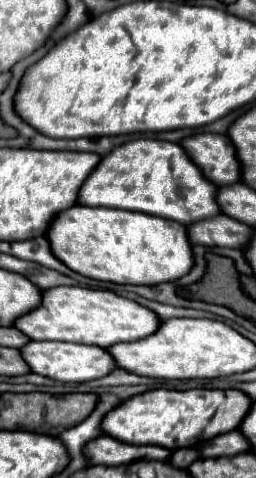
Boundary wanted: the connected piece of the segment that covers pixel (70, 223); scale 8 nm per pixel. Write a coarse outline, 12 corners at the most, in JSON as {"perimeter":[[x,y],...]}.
{"perimeter":[[76,204],[48,240],[68,268],[156,286],[194,268],[188,228]]}

